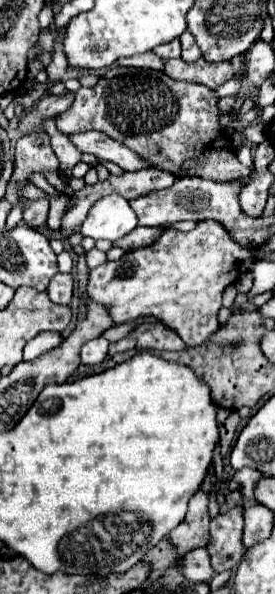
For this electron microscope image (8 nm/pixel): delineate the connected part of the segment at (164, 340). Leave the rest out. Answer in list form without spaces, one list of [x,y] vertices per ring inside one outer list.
[[[142,323],[130,335],[118,343],[110,343],[110,357],[128,349],[150,349],[150,351],[184,351],[186,343],[172,329],[158,323]]]

